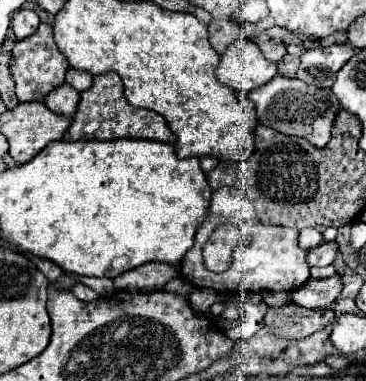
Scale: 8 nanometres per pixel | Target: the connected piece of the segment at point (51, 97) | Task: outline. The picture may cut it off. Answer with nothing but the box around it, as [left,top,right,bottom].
[45,84,81,116]

